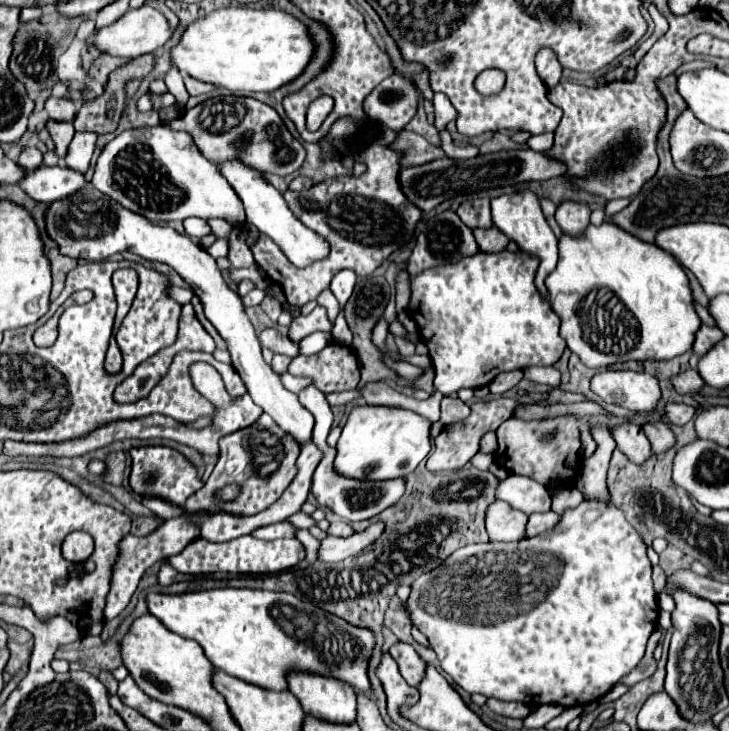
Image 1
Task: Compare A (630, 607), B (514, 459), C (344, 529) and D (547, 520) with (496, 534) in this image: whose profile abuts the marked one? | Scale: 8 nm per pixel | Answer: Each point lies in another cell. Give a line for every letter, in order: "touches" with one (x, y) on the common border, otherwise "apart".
A: touches (508, 541)
B: apart
C: apart
D: touches (526, 526)

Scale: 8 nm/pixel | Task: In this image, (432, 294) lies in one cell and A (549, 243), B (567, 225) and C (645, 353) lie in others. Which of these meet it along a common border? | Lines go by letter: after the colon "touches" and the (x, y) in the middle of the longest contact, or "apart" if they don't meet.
A: touches (535, 273)
B: apart
C: touches (559, 322)

